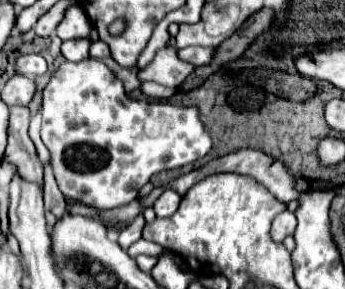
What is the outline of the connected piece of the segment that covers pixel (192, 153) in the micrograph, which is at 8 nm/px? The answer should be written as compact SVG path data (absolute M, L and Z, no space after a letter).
M96 58L64 62L46 84L42 108L42 140L50 152L60 192L100 210L112 210L130 204L138 196L140 188L152 178L152 174L190 164L206 156L212 148L212 138L204 128L196 106L130 100L122 82L108 70L104 62Z

